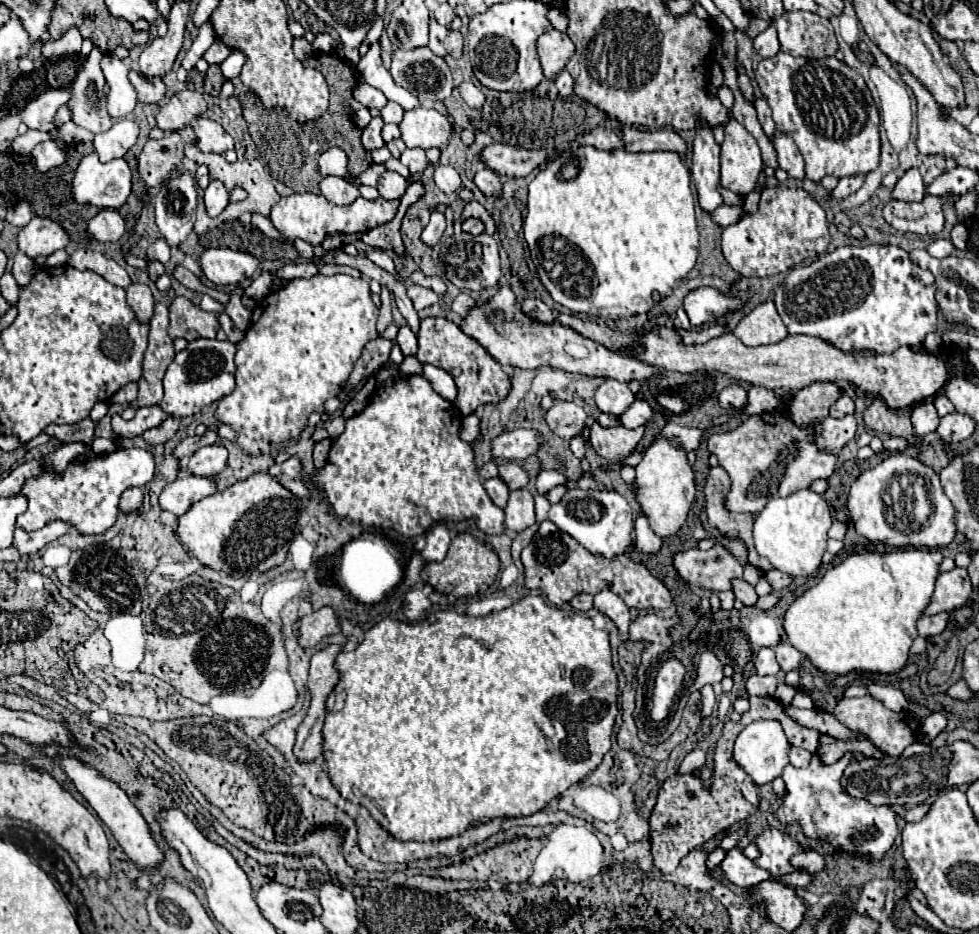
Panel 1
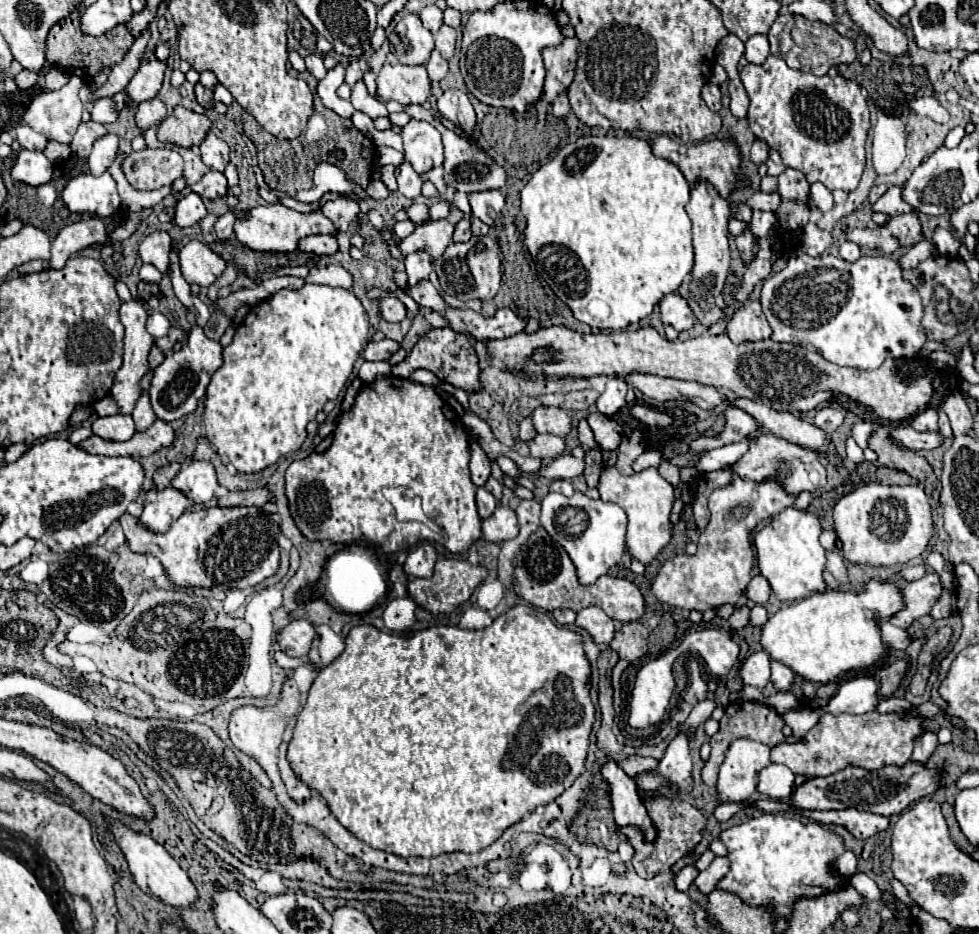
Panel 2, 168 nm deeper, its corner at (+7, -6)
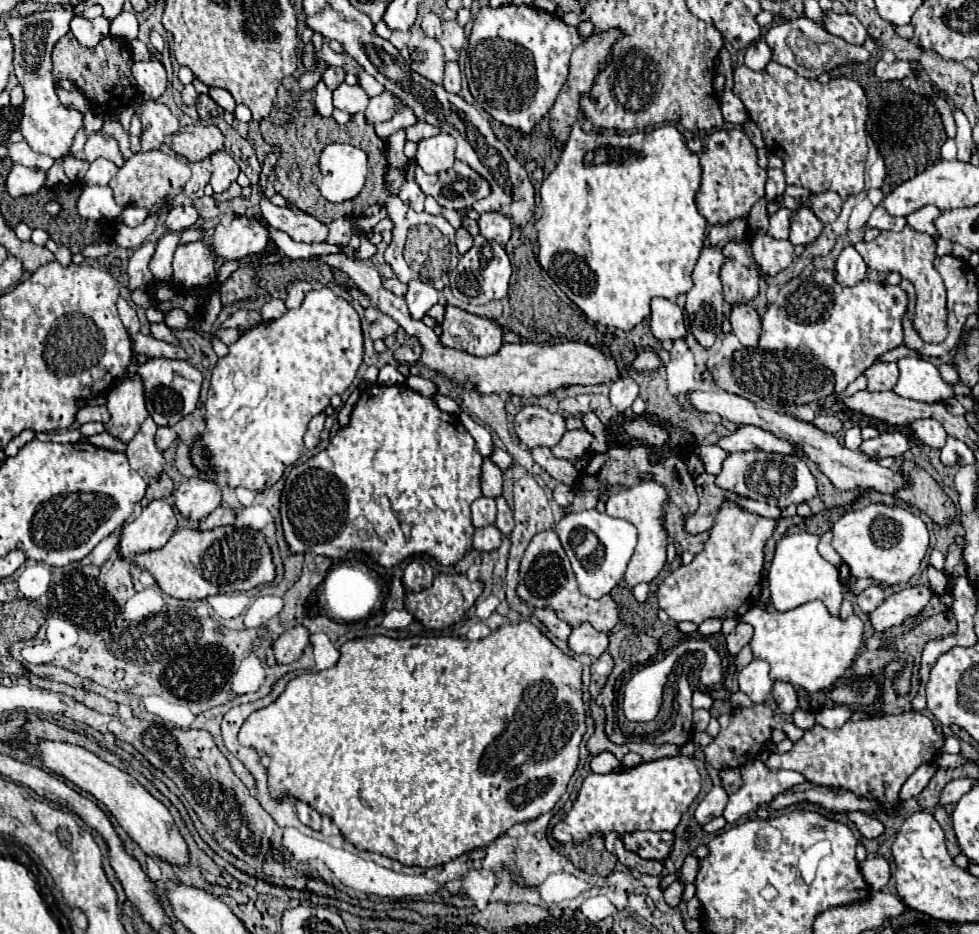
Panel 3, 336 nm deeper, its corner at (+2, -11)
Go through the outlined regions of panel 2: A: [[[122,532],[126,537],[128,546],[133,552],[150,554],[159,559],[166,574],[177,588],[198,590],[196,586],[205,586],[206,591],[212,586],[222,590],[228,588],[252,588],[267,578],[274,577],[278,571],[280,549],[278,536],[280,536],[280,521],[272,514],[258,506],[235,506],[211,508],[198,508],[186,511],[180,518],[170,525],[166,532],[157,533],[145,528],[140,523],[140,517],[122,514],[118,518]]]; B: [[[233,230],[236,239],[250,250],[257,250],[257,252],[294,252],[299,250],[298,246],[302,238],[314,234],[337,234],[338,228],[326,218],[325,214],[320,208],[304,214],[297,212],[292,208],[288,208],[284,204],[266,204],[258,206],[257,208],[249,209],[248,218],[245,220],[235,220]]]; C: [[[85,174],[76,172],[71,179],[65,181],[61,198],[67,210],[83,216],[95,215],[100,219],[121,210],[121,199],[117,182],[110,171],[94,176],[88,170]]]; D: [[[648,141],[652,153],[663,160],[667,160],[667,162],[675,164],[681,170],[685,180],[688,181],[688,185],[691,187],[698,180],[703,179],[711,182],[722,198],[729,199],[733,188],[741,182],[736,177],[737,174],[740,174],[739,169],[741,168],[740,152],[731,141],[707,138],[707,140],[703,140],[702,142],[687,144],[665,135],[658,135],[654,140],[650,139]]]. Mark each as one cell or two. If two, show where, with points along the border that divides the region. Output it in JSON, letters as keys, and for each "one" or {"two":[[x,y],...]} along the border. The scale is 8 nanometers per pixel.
{"A":"one","B":"one","C":"one","D":"one"}

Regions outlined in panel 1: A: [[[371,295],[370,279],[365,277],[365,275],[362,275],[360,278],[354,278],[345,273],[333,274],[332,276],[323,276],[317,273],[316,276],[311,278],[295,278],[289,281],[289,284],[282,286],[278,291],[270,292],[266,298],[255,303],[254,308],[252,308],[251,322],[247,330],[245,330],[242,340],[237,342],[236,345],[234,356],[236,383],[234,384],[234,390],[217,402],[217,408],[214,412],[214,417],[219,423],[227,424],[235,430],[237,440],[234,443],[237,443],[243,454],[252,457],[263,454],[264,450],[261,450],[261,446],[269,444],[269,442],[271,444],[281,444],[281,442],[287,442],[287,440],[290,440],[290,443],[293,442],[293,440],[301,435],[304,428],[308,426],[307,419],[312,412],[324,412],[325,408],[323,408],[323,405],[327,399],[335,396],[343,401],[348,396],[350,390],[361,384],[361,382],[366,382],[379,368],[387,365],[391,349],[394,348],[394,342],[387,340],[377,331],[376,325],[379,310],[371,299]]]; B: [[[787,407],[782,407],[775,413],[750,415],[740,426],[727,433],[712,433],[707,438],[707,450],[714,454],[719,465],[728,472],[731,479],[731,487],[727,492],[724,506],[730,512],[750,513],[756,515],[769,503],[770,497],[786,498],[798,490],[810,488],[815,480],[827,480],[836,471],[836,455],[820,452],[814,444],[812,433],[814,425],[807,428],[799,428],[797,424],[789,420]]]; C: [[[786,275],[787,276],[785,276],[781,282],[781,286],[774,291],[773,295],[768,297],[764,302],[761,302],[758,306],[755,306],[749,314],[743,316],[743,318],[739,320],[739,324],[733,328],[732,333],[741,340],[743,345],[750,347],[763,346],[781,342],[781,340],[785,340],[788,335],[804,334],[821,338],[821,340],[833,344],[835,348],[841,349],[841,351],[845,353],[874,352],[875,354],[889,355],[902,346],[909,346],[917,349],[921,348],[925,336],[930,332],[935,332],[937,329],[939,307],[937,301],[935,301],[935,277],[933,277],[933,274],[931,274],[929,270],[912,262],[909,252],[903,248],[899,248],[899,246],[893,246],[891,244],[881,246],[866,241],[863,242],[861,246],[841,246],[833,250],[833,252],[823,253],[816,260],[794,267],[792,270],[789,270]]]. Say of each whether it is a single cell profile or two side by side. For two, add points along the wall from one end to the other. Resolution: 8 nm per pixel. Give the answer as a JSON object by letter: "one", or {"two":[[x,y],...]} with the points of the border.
{"A":{"two":[[380,335],[371,339],[362,348],[338,397]]},"B":"one","C":{"two":[[772,295],[776,312],[788,334]]}}

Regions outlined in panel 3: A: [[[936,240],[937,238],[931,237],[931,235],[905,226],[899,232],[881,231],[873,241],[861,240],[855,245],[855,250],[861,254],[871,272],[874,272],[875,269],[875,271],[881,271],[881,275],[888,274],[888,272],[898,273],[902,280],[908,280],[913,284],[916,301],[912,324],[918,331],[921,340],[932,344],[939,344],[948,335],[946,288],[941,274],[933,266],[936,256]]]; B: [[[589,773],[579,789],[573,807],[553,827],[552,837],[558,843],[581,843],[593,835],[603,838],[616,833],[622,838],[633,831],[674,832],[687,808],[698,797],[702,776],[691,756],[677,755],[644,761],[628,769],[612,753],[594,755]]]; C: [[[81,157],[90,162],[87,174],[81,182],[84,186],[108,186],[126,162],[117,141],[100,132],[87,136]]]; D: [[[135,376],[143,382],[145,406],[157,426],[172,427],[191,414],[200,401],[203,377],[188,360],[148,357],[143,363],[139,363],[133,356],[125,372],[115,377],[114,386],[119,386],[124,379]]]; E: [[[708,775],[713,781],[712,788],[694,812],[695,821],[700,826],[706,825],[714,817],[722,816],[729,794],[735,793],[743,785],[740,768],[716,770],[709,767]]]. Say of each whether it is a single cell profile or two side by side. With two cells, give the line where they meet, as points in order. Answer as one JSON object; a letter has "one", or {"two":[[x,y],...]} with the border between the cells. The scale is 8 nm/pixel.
{"A":"one","B":{"two":[[622,766],[610,772],[592,773]]},"C":{"two":[[90,162],[95,158],[104,157],[119,167]]},"D":"one","E":{"two":[[718,770],[719,785],[728,794]]}}

